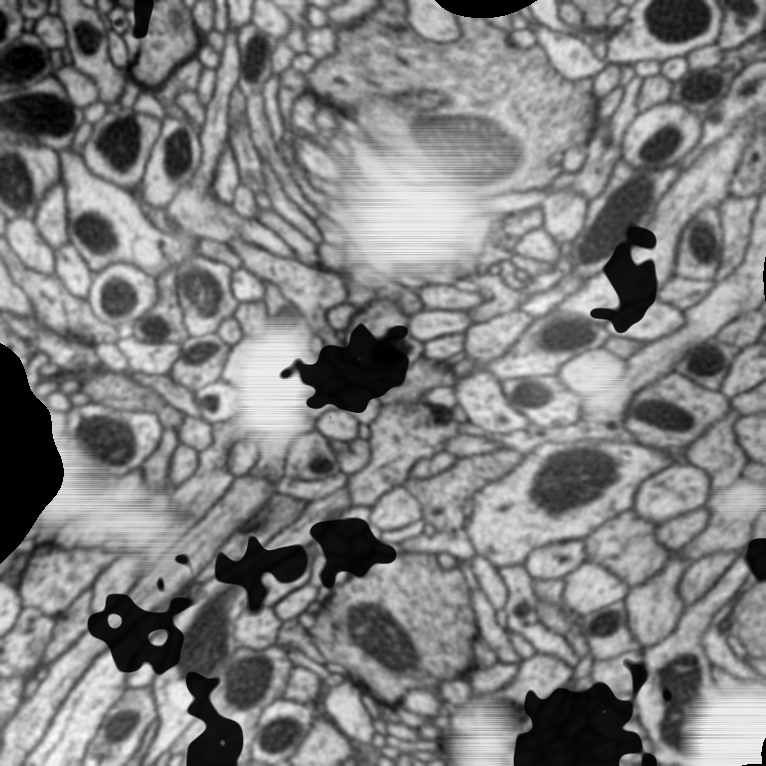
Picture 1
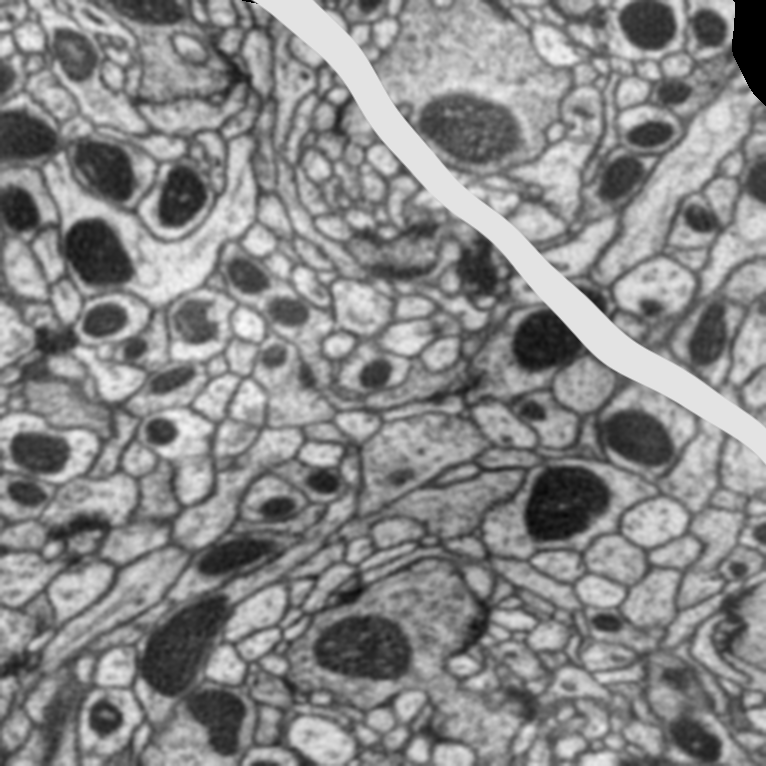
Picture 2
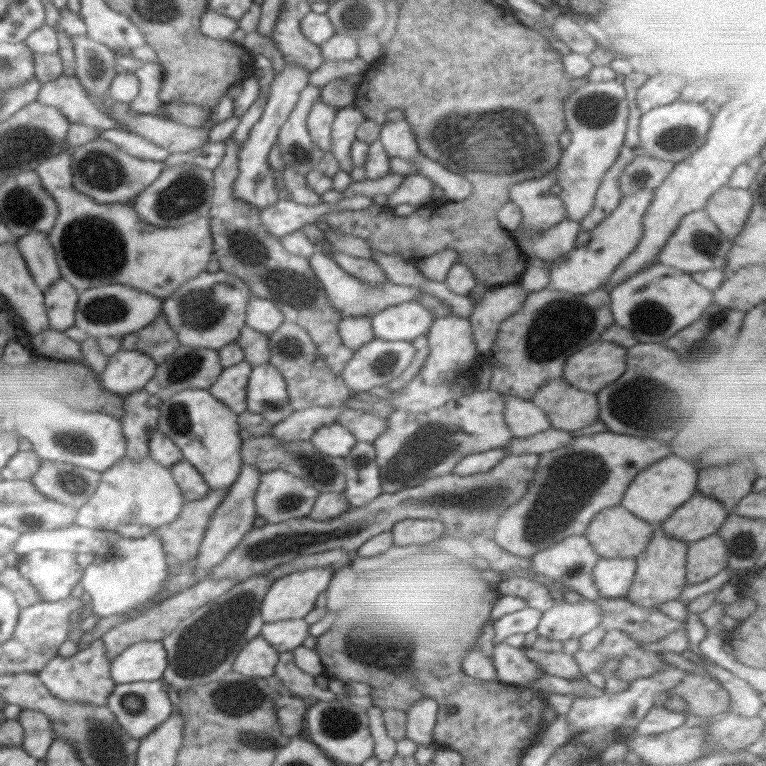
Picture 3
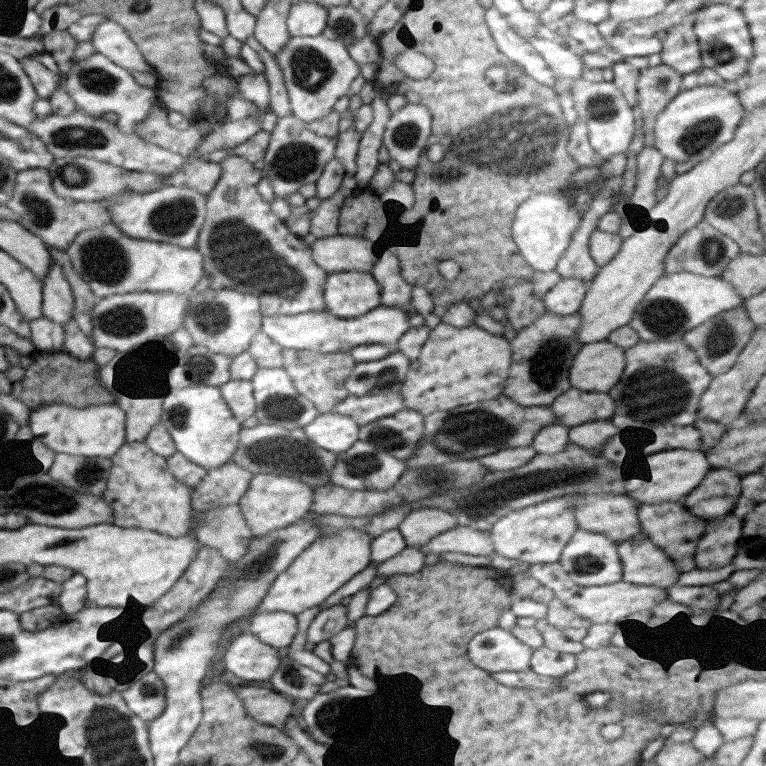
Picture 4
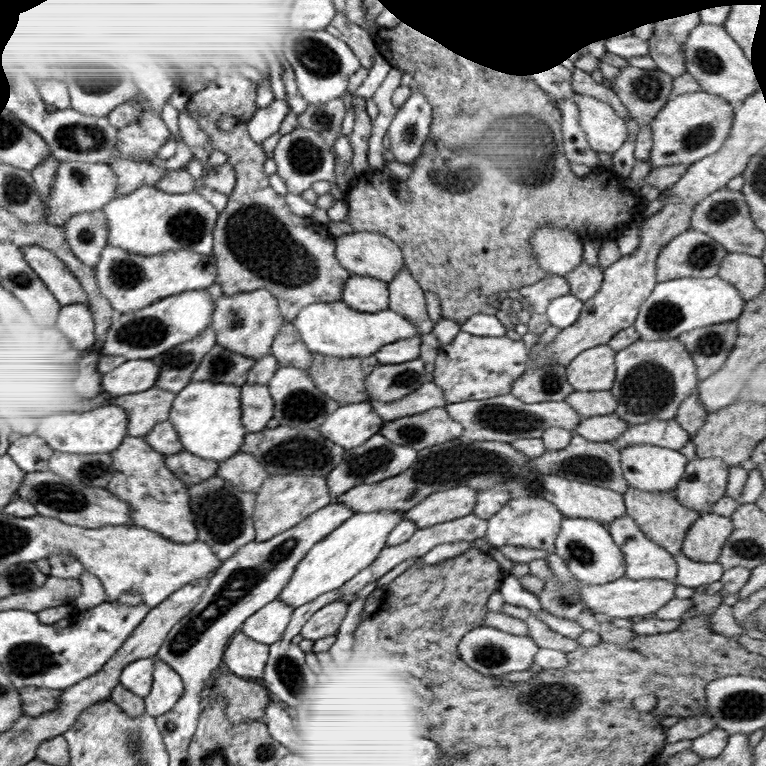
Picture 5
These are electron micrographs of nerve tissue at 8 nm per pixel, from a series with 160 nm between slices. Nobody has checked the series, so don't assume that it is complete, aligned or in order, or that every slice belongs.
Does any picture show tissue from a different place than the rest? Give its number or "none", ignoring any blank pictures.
none

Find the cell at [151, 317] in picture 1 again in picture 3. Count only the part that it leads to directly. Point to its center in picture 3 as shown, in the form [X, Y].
[159, 341]

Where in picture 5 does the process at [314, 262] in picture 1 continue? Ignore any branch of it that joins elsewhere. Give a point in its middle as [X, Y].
[361, 294]

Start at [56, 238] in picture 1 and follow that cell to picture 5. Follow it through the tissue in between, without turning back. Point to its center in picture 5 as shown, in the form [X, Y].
[75, 320]

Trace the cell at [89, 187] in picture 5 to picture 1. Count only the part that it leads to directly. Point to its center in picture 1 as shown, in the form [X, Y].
[120, 149]

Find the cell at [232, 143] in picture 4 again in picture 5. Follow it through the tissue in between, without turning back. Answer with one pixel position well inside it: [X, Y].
[267, 122]

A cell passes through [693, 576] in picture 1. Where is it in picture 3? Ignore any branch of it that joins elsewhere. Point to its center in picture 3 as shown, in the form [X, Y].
[706, 557]

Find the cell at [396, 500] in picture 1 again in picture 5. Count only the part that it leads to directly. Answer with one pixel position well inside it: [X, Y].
[449, 504]

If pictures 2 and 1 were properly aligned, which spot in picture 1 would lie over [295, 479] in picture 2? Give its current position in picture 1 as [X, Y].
[318, 443]

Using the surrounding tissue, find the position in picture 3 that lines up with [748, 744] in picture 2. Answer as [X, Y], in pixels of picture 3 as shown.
[749, 743]

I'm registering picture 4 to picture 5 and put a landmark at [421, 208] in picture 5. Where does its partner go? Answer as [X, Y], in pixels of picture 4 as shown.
[414, 203]

